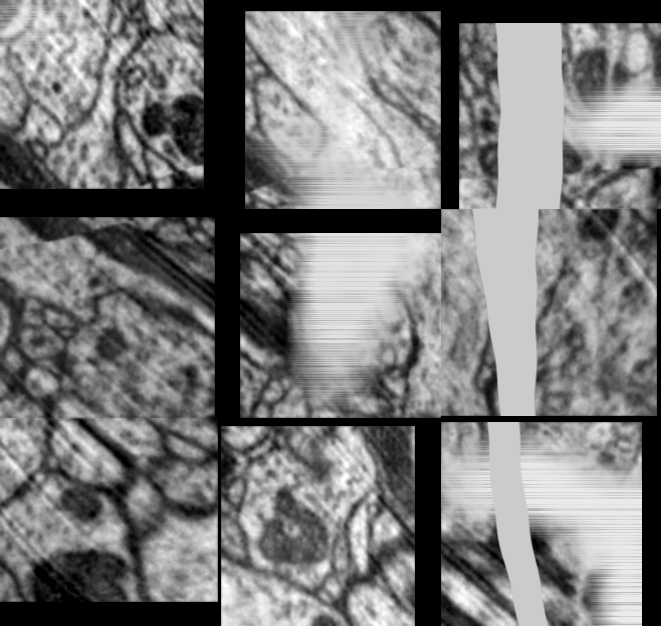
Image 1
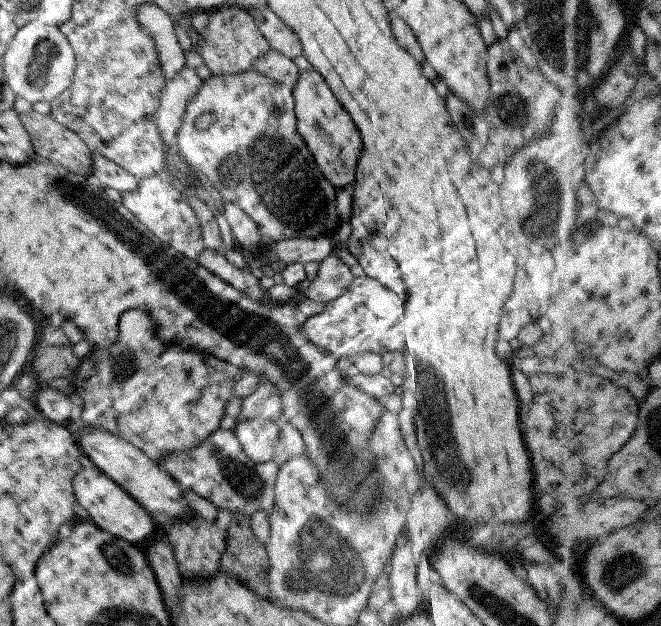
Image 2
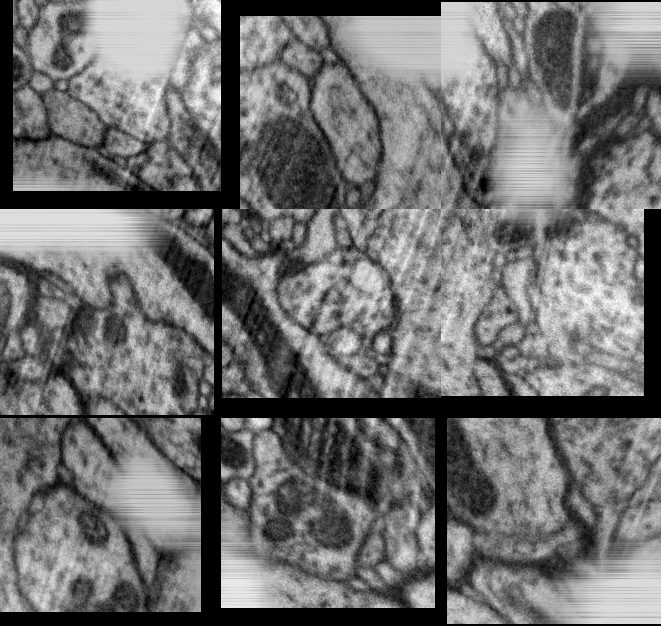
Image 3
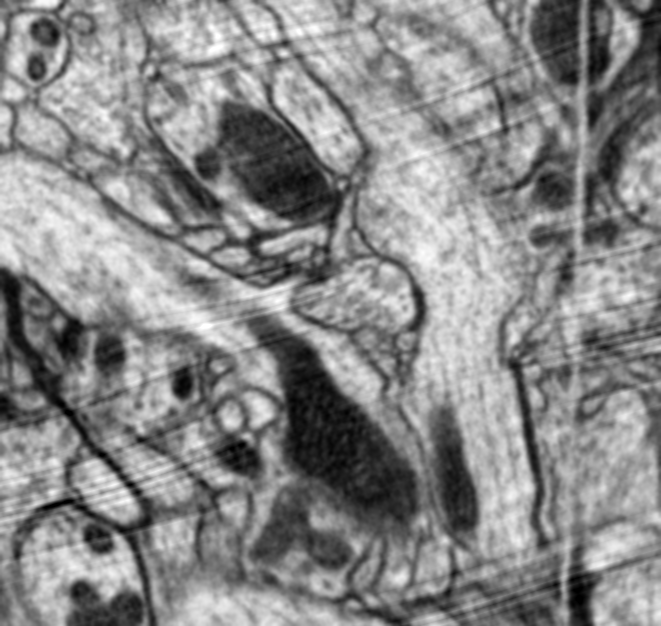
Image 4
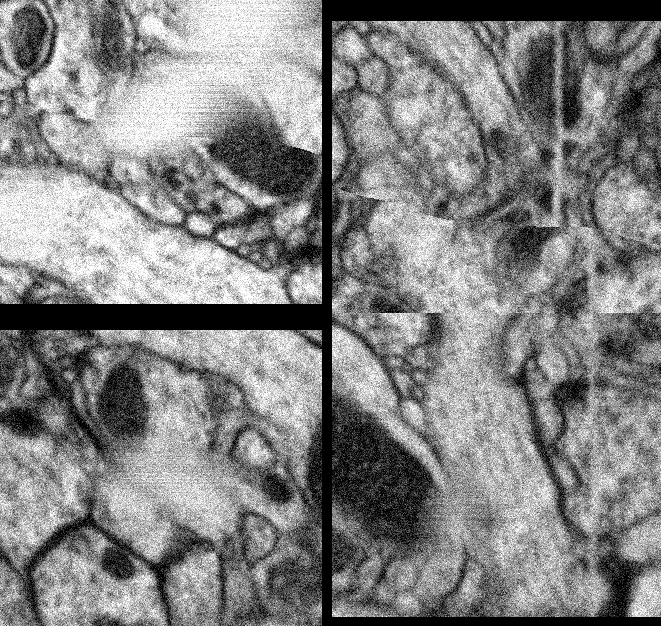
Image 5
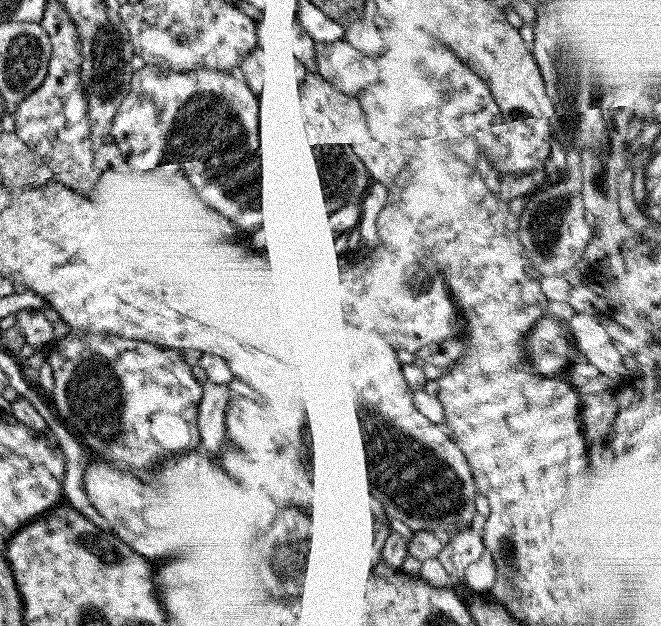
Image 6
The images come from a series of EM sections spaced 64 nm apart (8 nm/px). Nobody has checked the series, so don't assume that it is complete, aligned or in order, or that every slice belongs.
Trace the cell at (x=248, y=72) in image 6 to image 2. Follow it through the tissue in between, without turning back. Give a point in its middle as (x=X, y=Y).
(x=279, y=67)

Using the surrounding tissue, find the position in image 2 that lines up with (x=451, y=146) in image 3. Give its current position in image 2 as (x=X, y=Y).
(x=440, y=111)

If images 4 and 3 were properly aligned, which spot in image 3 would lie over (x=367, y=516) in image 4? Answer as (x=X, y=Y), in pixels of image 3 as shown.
(x=361, y=504)

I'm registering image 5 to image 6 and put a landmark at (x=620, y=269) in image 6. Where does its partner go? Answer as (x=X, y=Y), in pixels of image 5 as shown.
(x=595, y=292)

